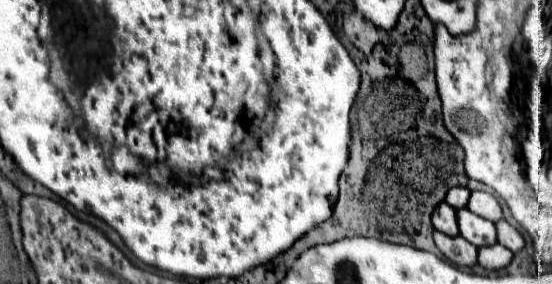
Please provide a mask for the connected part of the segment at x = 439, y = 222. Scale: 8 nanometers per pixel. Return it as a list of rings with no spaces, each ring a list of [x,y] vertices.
[[[442,202],[434,214],[432,214],[432,224],[438,232],[446,234],[446,236],[458,236],[458,222],[456,222],[456,210],[452,206],[448,206],[446,202]]]

